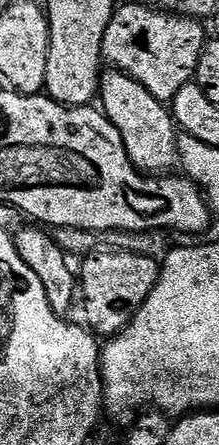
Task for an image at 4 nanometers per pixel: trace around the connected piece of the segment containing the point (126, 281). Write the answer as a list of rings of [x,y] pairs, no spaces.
[[[94,251],[80,262],[79,293],[85,296],[85,317],[94,334],[108,339],[126,329],[157,282],[159,265],[153,257],[124,251]]]

